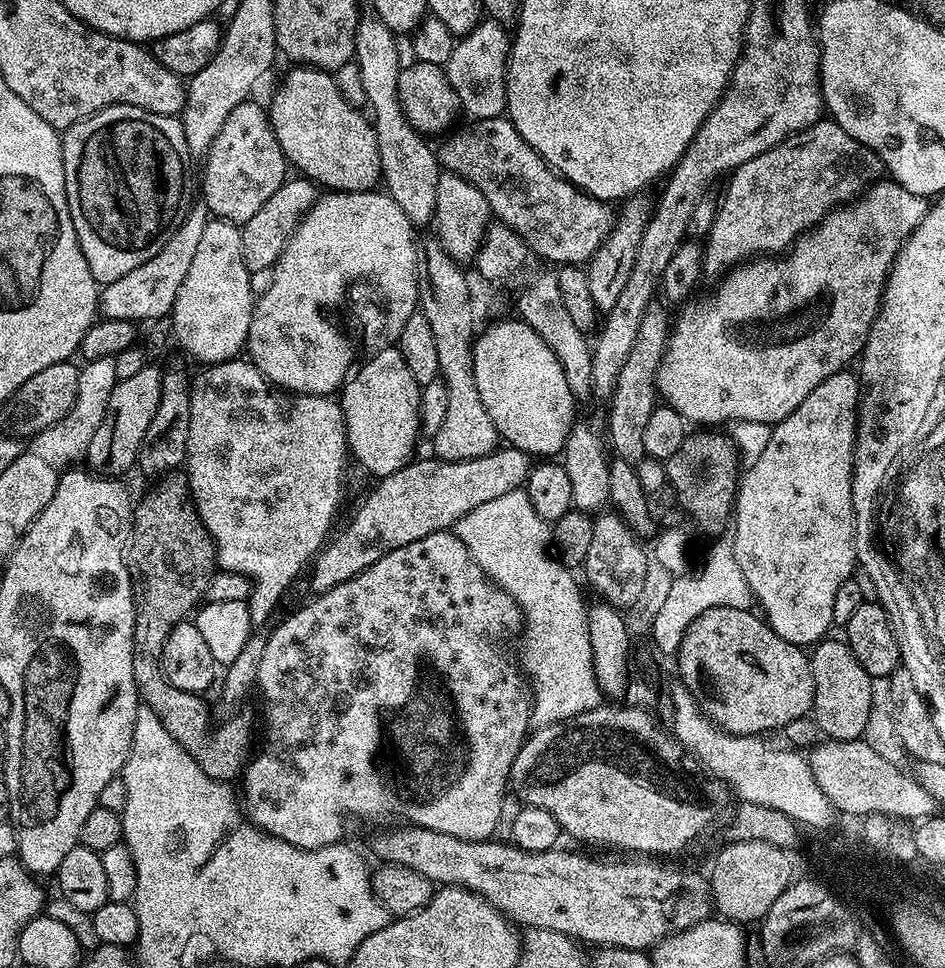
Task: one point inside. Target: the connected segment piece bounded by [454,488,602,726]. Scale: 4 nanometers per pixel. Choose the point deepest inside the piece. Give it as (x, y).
(509, 540)

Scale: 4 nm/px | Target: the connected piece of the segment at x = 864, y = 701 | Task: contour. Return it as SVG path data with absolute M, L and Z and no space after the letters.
M825 638L811 649L814 698L811 717L829 740L859 740L871 716L871 682L873 677L862 670L843 639Z

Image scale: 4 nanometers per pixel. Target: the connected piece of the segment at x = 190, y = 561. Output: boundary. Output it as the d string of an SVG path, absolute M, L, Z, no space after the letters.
M173 470L159 477L153 484L156 485L141 500L139 497L135 505L130 537L132 599L136 601L136 621L132 639L134 686L143 707L154 710L158 722L162 722L164 729L199 762L206 775L215 780L232 782L235 776L237 779L243 773L250 759L248 747L252 744L251 722L244 714L237 714L225 723L228 725L217 734L215 740L208 729L208 704L204 701L205 697L195 692L178 690L178 686L170 686L160 669L162 646L166 646L170 630L174 630L174 626L178 626L181 620L189 619L190 613L201 603L207 587L211 584L212 576L218 571L216 544L210 538L202 518L196 513L196 505L192 503L192 492L188 488L188 477L183 471Z

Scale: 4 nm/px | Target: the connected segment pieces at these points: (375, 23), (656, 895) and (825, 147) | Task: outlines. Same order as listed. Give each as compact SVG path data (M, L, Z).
M364 10L360 14L354 61L361 70L367 107L372 107L382 184L387 195L391 196L394 202L398 202L398 206L402 206L402 214L406 214L413 229L421 230L420 228L426 227L427 224L429 227L436 215L438 178L442 169L433 145L428 145L429 141L416 131L400 103L399 80L402 65L396 45L397 33L392 32L376 10L369 11Z
M396 826L391 830L377 832L380 833L372 840L372 852L377 856L377 861L406 866L431 880L436 886L465 888L468 892L476 892L517 925L554 930L585 945L625 948L634 952L651 950L673 932L684 932L693 928L695 924L709 919L714 912L709 881L696 872L687 872L684 868L667 868L664 865L667 863L664 862L649 862L644 858L599 860L596 856L583 856L580 852L560 852L561 850L527 852L511 842L503 844L500 838L463 840L450 834L438 834L436 830L411 826Z
M822 118L817 124L811 124L801 132L787 136L778 146L750 158L750 162L735 169L727 177L728 189L725 190L724 197L719 197L716 216L706 233L708 245L705 243L702 248L703 271L719 277L744 264L749 258L760 258L768 254L764 252L780 254L791 248L832 209L847 204L857 195L861 184L856 167L859 166L863 156L866 156L865 149L860 147L853 136L846 134L846 130L842 130L842 126L838 126L835 120Z

